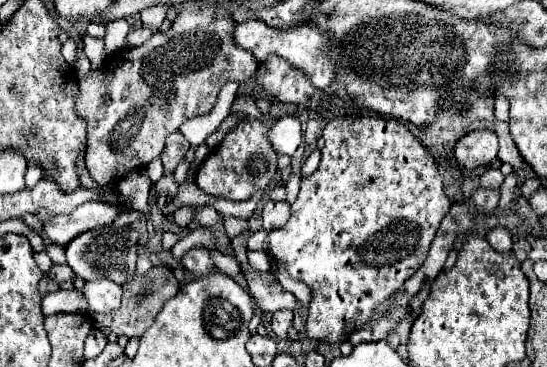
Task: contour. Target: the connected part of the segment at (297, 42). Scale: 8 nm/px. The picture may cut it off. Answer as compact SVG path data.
M247 20L247 22L241 22L235 26L233 40L237 46L249 50L259 62L267 60L273 54L285 58L291 66L295 66L303 74L307 74L315 88L327 88L335 80L335 64L331 64L331 60L325 58L329 52L327 50L329 36L325 36L323 30L317 28L315 24L299 24L289 30L277 30L277 28L263 24L261 20Z

